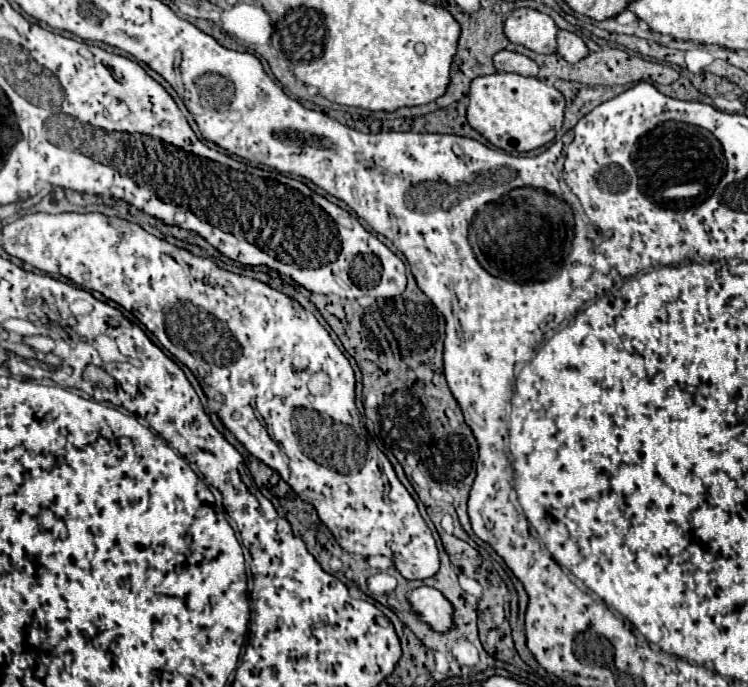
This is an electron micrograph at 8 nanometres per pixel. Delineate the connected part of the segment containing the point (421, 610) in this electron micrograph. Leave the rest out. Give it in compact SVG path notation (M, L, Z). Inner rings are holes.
M425 586L416 588L409 596L409 604L411 604L411 610L419 616L419 620L427 623L433 632L449 632L451 630L453 626L453 608L439 590L425 588Z

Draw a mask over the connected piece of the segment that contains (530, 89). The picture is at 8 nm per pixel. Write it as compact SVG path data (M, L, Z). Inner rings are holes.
M495 72L479 76L469 86L467 122L489 144L505 150L507 154L535 150L555 138L563 124L565 98L563 94L547 86L537 78L525 78L509 72Z

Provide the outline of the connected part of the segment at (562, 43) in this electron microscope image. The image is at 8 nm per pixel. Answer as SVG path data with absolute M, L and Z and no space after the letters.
M559 30L557 32L557 54L563 56L567 62L575 64L575 62L583 60L589 54L589 50L577 34L573 34L569 30Z

